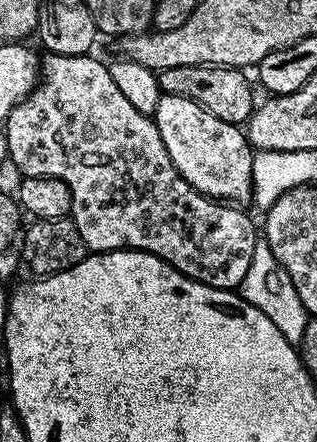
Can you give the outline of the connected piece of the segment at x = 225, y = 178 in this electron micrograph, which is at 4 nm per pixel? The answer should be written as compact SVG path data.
M167 93L162 94L153 119L176 171L180 171L183 179L196 187L196 191L223 203L251 200L255 150L239 126L216 119L216 115L204 111L204 107L200 107L200 103L192 103L192 99L180 99L180 95Z

